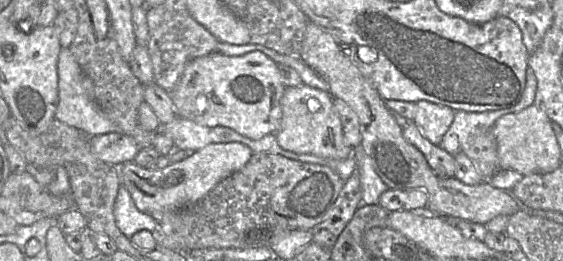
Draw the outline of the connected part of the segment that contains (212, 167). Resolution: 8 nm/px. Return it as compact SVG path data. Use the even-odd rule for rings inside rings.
M217 143L195 151L186 159L161 170L148 170L135 162L126 162L117 167L120 184L127 188L138 210L159 222L166 213L202 199L220 181L242 169L252 154L250 148L242 143Z

